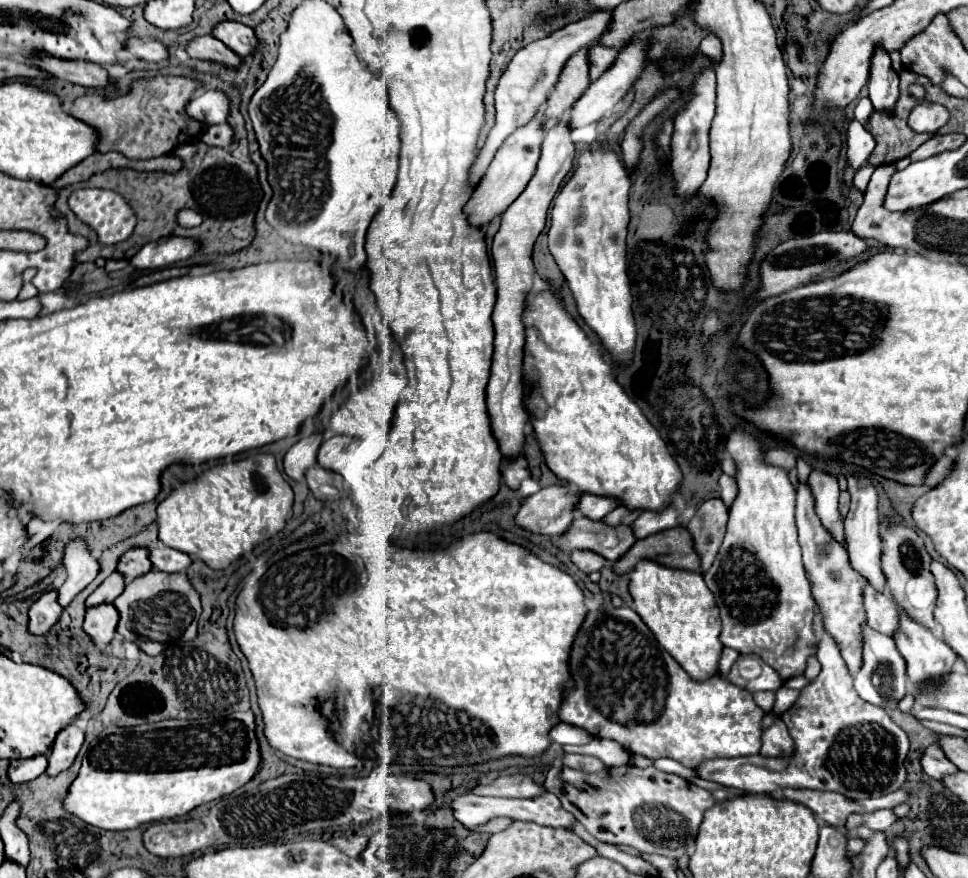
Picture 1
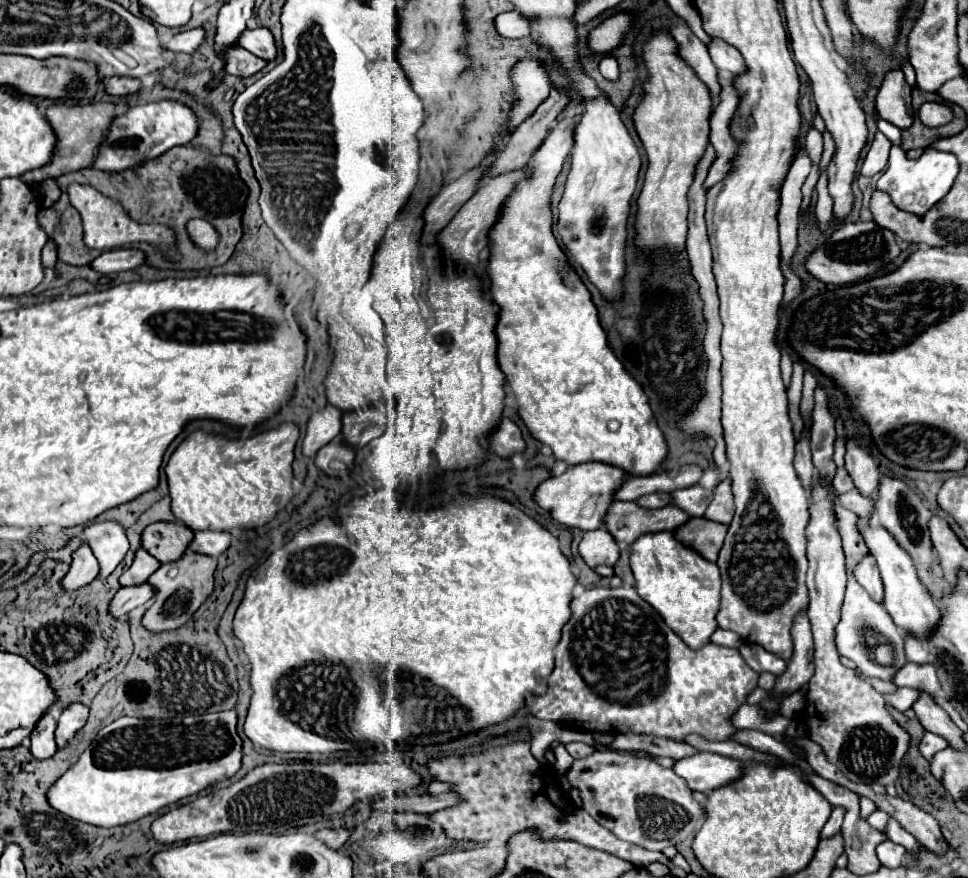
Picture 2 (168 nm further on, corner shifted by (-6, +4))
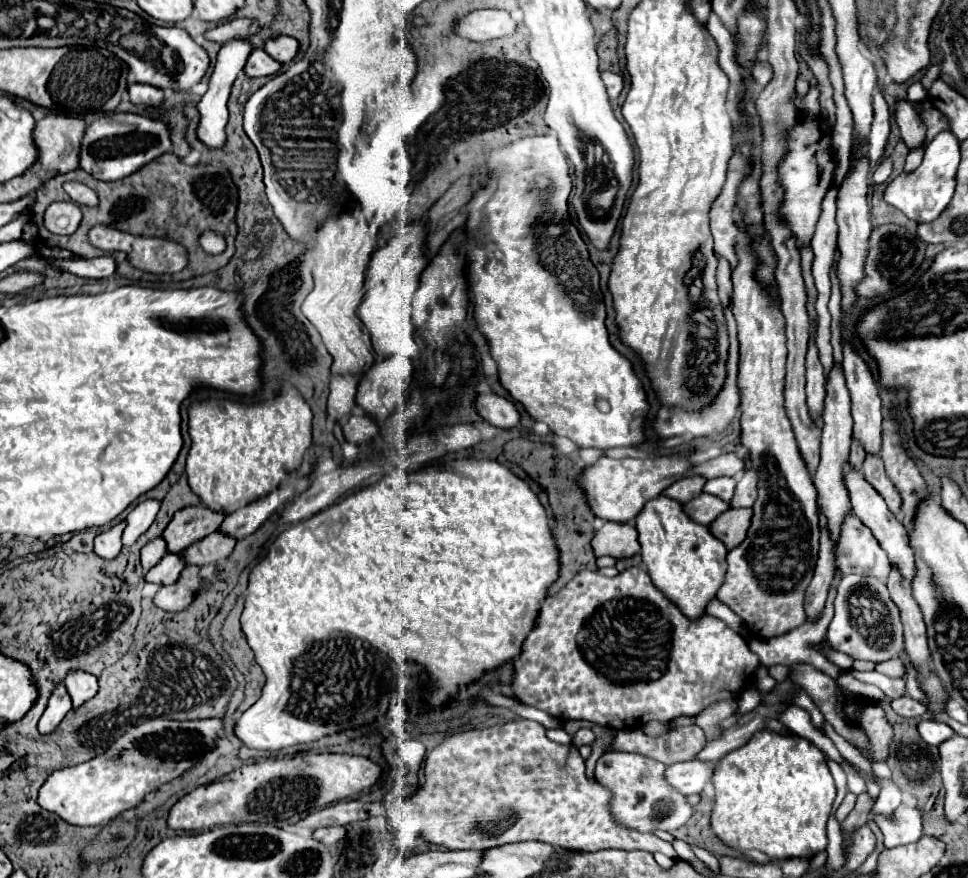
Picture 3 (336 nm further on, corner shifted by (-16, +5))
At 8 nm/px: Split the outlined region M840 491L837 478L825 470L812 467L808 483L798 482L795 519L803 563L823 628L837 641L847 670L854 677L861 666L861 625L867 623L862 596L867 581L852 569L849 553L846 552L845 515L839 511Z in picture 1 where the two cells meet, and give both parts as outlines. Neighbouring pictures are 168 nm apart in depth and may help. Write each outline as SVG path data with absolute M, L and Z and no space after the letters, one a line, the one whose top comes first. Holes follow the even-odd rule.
M812 467L808 476L808 483L812 494L817 517L825 533L843 549L847 549L847 535L845 535L845 515L839 511L839 482L832 474L818 467Z
M798 482L795 519L803 563L823 628L837 641L847 670L854 677L861 666L861 625L867 623L862 596L867 581L852 569L849 553L825 533L825 528L816 515L811 488L806 482Z

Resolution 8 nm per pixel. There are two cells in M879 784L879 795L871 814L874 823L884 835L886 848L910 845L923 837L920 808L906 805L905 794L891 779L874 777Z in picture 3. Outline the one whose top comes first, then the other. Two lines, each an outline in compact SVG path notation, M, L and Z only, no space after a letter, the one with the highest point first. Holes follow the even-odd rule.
M874 777L879 784L879 795L875 798L875 805L872 808L871 814L883 814L891 816L897 806L905 799L905 794L901 792L894 781L891 779L879 779Z
M906 800L897 806L891 816L873 814L874 823L884 835L886 848L910 845L923 837L923 820L920 808L914 803L906 805Z

